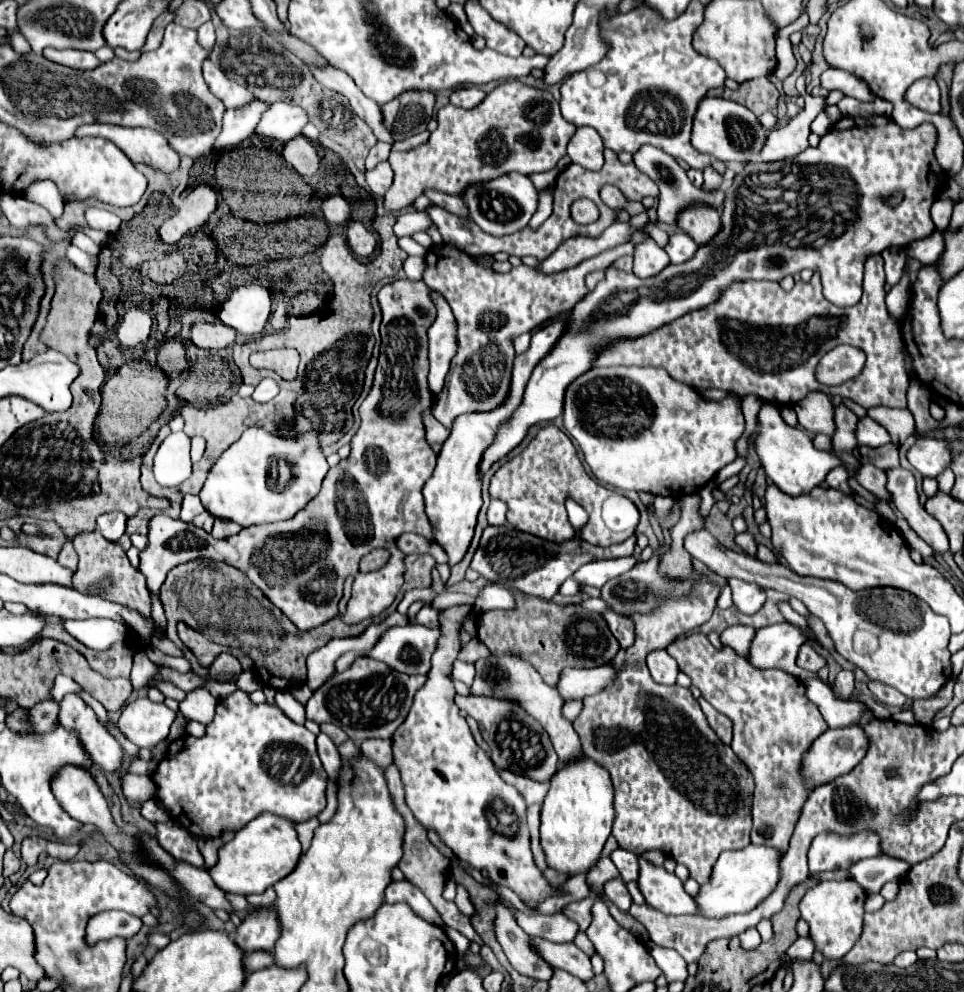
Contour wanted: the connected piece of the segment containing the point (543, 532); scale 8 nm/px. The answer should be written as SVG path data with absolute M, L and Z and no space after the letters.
M556 425L542 427L520 455L504 463L494 473L492 499L500 499L508 505L508 515L506 515L508 523L512 523L520 531L532 533L536 537L544 537L548 541L566 541L574 535L574 527L570 525L568 513L564 509L564 499L568 495L588 511L586 533L580 533L584 541L606 547L632 537L632 531L616 533L606 527L606 523L602 521L600 509L604 499L610 497L610 489L596 483L592 477L588 477L586 469L582 467L576 455L572 441Z

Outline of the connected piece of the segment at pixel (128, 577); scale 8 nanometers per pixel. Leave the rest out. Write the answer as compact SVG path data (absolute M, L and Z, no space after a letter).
M82 531L82 533L74 535L74 549L76 549L78 557L80 557L78 571L74 573L74 588L78 592L88 595L88 590L78 590L78 585L86 589L92 583L96 583L98 579L102 579L106 573L110 573L114 577L114 587L102 593L100 598L120 603L120 605L126 605L130 609L136 609L142 615L150 615L150 591L146 587L144 575L130 565L128 557L126 557L126 551L118 543L106 541L102 535L96 535L96 531L92 531L92 533L84 533Z

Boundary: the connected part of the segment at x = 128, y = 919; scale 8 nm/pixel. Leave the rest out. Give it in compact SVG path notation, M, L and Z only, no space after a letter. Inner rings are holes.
M104 911L94 915L88 921L86 927L86 941L94 945L100 939L110 939L110 937L134 937L142 927L140 917L134 917L124 911Z

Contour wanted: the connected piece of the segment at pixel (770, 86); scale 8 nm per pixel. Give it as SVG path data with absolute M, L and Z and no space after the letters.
M768 77L750 79L746 83L740 83L740 87L736 91L726 89L720 93L722 93L722 97L728 97L728 99L748 107L756 117L760 117L766 111L776 109L778 99L780 99L780 91Z

